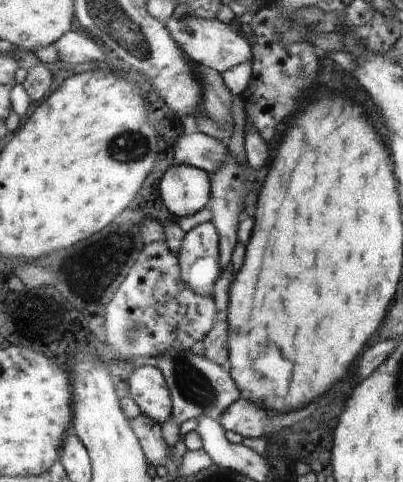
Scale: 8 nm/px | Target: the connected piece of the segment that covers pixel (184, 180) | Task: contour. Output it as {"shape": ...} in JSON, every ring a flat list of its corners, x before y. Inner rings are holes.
{"shape":[[186,164,172,165,160,182,160,196,175,218,202,211,210,203,211,189,209,174]]}

